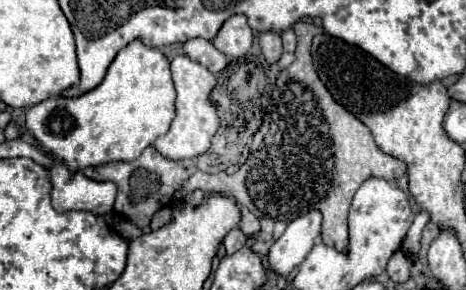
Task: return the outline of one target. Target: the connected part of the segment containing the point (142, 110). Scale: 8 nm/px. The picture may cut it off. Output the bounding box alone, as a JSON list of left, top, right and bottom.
[25,39,177,171]

